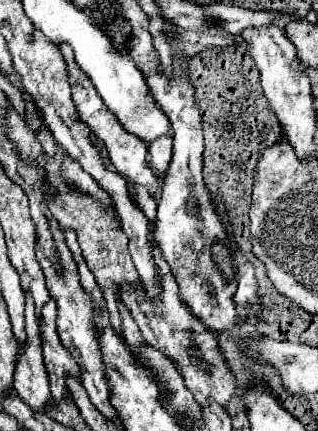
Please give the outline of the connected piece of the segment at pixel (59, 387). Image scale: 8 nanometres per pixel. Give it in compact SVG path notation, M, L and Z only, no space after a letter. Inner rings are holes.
M49 299L39 317L39 333L41 333L41 345L43 345L43 363L49 373L49 389L53 399L63 399L67 385L65 385L65 375L73 375L79 379L79 367L77 361L71 357L71 353L61 345L57 329L55 329L55 319L57 319L57 305L53 299Z

